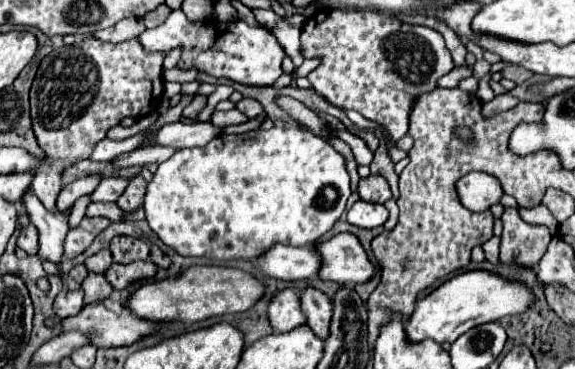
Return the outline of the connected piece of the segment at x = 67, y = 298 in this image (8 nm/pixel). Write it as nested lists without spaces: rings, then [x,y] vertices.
[[[62,289],[60,295],[54,299],[54,313],[56,317],[64,319],[68,315],[76,315],[84,307],[84,291],[82,289]]]

